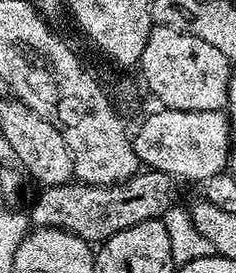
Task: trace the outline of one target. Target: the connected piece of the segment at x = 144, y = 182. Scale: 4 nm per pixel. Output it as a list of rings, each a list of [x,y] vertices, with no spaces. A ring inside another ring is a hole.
[[[143,170],[135,174],[129,181],[117,186],[85,186],[78,180],[66,182],[63,186],[49,186],[40,189],[39,199],[29,209],[29,218],[36,227],[52,226],[58,230],[68,230],[70,234],[78,234],[89,244],[102,244],[117,232],[144,222],[145,219],[159,218],[174,205],[176,181],[170,174],[159,170]]]

